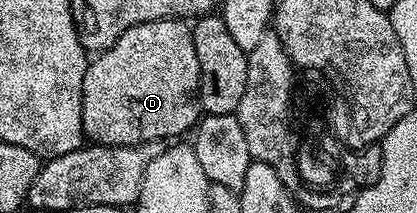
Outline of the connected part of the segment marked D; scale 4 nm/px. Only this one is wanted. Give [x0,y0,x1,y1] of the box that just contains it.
[83,18,201,147]

